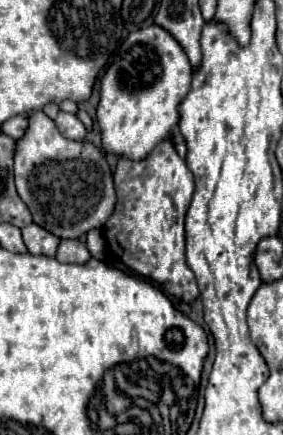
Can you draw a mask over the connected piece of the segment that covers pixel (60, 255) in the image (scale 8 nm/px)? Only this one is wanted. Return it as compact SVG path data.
M60 240L60 246L56 250L56 260L58 262L88 262L92 256L86 248L84 240Z

